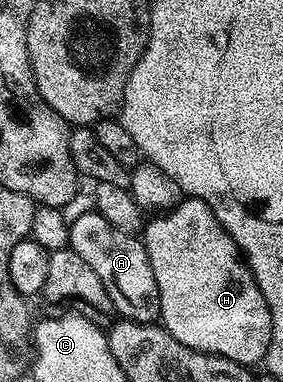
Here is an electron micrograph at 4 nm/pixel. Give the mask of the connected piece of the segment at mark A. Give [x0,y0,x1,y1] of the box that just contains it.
[68,210,160,324]

